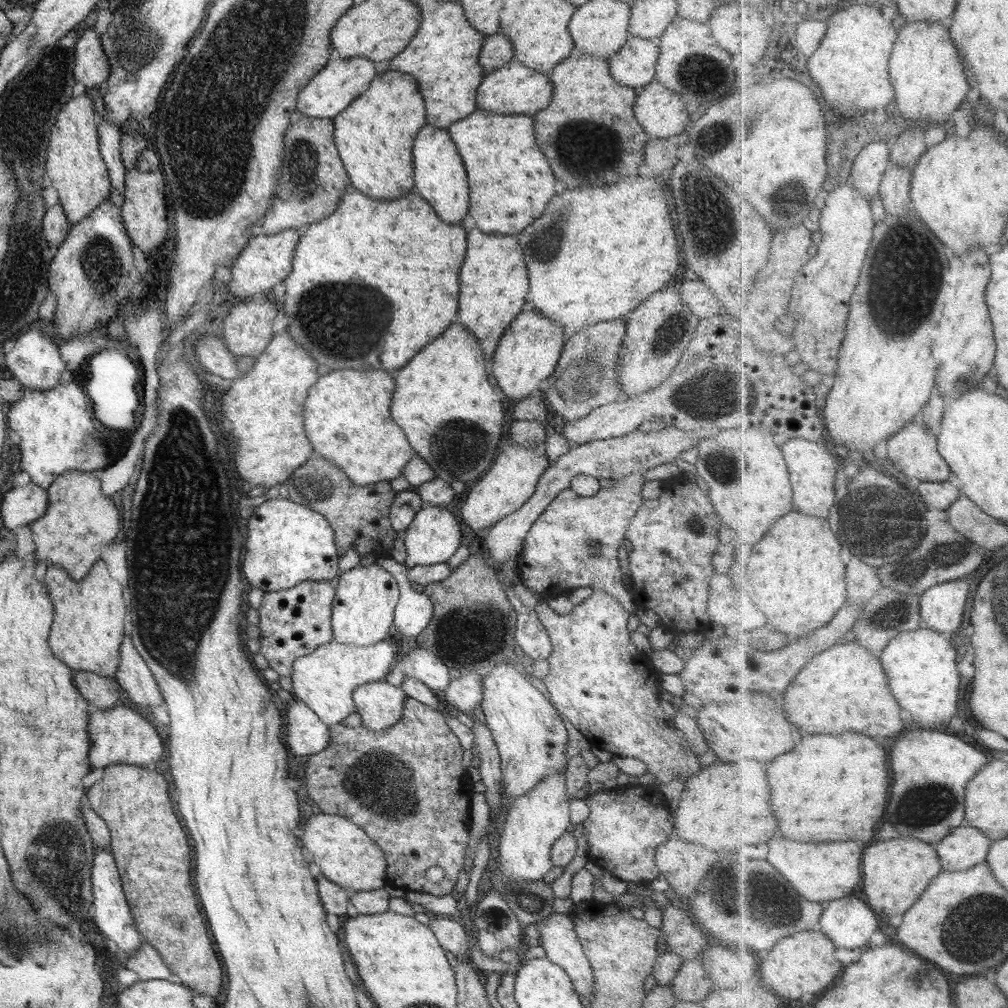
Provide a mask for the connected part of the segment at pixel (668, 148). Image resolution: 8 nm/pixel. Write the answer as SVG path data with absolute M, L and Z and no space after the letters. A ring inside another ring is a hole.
M650 137L644 149L645 161L650 170L655 174L662 174L664 170L671 172L680 160L677 148L675 140Z

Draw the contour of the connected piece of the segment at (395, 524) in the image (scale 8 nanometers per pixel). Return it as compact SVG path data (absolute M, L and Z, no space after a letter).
M409 488L396 493L392 506L390 506L389 521L392 528L402 535L406 528L410 526L414 515L426 504L420 498L420 495Z

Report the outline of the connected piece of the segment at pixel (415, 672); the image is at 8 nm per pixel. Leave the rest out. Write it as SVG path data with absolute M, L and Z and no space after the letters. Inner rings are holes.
M417 647L406 654L402 660L394 663L384 680L393 686L402 687L406 678L414 678L432 691L443 693L451 682L448 669L436 654Z

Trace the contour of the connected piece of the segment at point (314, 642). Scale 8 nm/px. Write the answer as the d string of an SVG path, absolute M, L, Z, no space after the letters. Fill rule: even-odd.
M335 581L300 582L290 590L265 592L259 612L260 650L279 677L290 677L294 660L312 654L318 646L334 641L330 616L335 599Z

